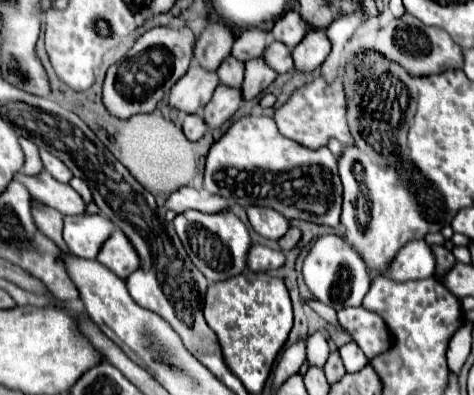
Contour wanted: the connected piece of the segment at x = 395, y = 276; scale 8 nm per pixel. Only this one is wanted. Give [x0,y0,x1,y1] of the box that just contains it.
[384,240,436,282]

